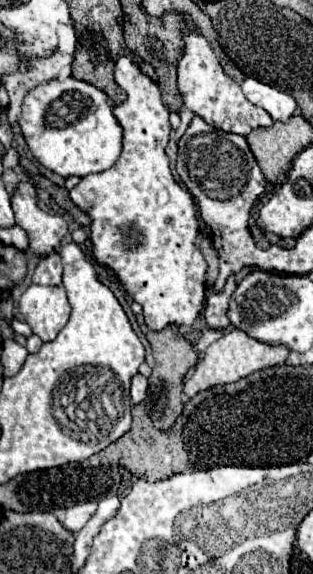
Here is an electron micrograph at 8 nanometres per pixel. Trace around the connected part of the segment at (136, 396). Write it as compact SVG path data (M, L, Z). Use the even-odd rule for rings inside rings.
M135 374L131 378L131 402L139 404L145 400L145 396L147 396L147 378L141 374Z

